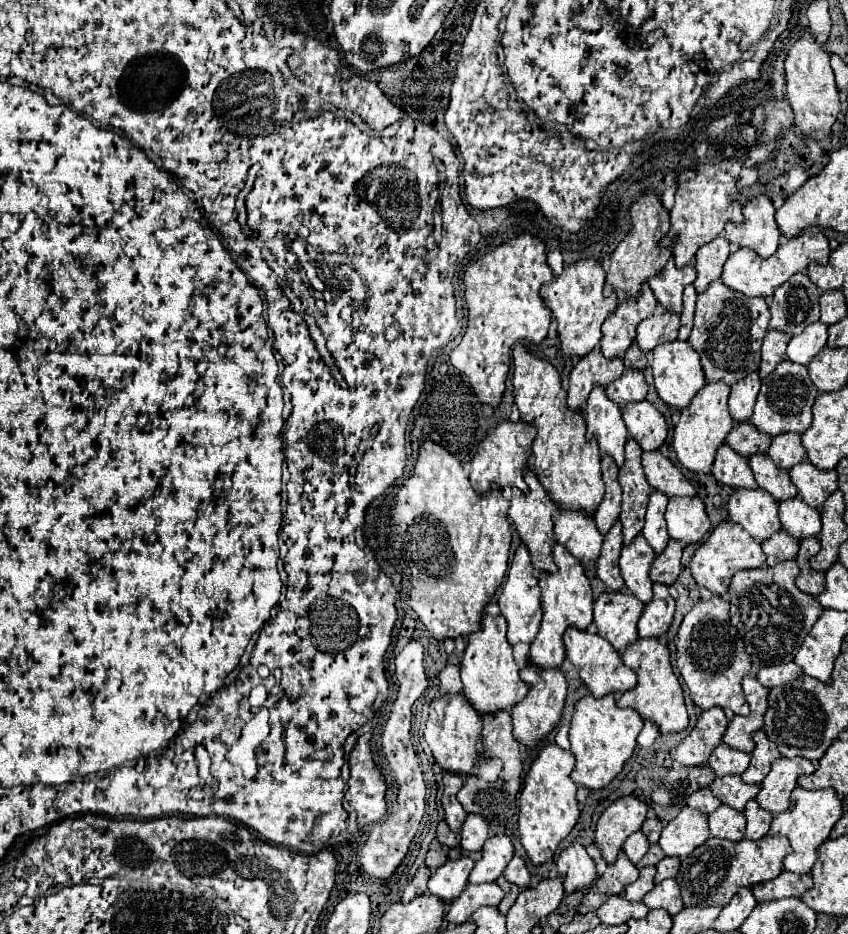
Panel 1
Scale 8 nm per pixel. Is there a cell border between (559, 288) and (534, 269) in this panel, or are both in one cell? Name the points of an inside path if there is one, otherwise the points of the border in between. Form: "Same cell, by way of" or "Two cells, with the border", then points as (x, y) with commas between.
Two cells, with the border (552, 317), (550, 310), (545, 306), (541, 298), (540, 291), (546, 283), (551, 283), (554, 278)

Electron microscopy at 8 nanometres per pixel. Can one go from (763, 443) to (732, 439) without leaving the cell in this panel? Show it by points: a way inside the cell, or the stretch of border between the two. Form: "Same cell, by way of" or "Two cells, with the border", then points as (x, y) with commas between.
Same cell, by way of (761, 441), (746, 446)

